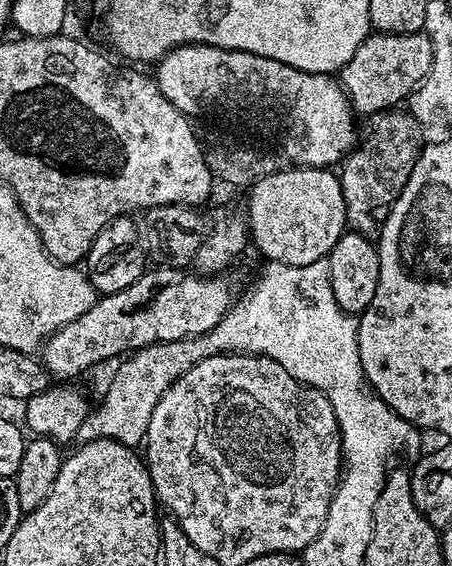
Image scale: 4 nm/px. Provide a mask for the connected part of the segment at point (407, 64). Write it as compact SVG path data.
M372 33L349 57L341 69L341 86L359 117L375 115L378 111L398 108L399 103L415 86L422 84L433 65L433 49L429 37L414 35L385 35Z

